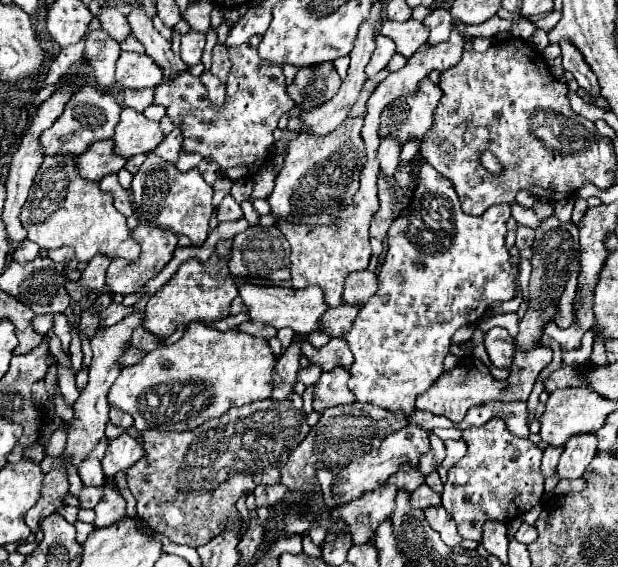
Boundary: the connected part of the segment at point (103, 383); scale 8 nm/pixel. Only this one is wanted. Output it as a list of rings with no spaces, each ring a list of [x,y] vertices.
[[[133,313],[133,315],[125,317],[123,321],[119,321],[113,327],[99,329],[97,335],[91,339],[93,363],[91,363],[91,369],[89,369],[89,383],[81,391],[81,397],[75,401],[77,419],[73,423],[69,423],[69,439],[67,439],[67,449],[63,453],[63,461],[67,461],[67,457],[71,457],[73,463],[75,463],[75,467],[97,445],[97,439],[101,439],[105,435],[105,423],[109,421],[109,401],[107,401],[107,393],[109,393],[109,387],[113,385],[113,381],[119,375],[117,355],[121,353],[121,347],[125,347],[125,343],[131,343],[131,333],[133,333],[133,329],[139,323],[141,323],[139,313]]]

